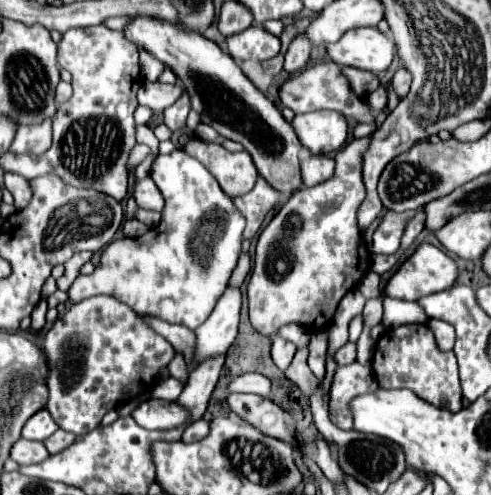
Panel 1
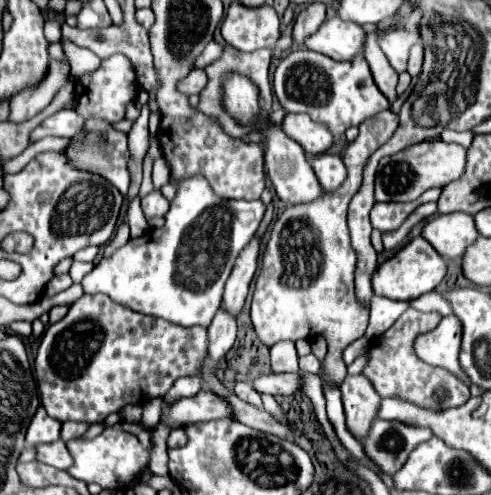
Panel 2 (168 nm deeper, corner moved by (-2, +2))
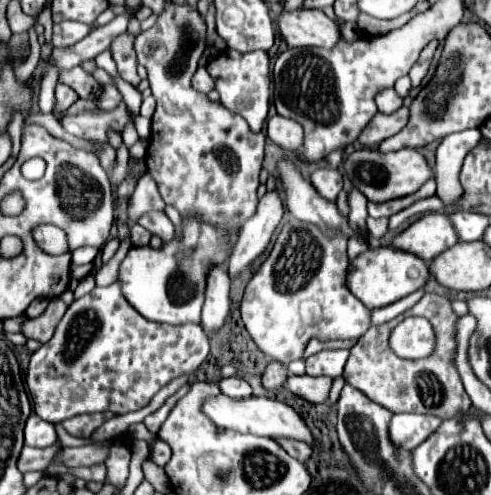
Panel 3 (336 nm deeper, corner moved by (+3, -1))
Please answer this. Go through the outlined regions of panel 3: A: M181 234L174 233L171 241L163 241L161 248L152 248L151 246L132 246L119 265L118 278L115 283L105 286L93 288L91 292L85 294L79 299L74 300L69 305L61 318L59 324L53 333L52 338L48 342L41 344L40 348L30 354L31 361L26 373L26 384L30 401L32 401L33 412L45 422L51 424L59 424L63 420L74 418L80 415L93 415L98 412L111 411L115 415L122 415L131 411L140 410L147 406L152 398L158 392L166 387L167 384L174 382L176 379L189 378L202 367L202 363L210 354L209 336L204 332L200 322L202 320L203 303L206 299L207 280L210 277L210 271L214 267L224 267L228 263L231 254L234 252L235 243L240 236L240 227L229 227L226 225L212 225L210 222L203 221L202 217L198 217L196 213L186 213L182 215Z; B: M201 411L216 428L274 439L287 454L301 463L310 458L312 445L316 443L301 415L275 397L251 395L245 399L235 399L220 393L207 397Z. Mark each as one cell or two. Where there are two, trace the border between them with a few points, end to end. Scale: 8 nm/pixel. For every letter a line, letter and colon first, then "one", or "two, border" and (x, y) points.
A: two, border (118, 281), (123, 298), (140, 315), (164, 323), (189, 322), (199, 325)
B: two, border (274, 439), (278, 436), (289, 437), (301, 439), (311, 445)

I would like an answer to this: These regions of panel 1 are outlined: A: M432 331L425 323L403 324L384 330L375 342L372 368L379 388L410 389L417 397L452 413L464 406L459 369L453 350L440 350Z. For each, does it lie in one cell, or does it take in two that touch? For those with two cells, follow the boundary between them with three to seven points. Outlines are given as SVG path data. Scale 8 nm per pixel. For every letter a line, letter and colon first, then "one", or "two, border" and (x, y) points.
A: one

